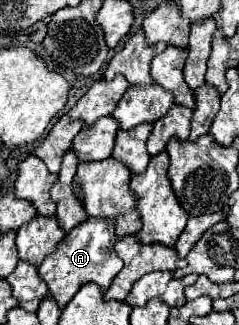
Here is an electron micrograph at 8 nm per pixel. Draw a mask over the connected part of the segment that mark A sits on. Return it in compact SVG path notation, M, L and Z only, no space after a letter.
M88 217L84 223L74 227L74 231L70 231L62 239L62 243L56 247L52 255L44 259L44 263L38 267L38 273L42 281L46 281L48 291L56 299L60 309L64 309L70 303L70 299L78 293L78 289L84 283L96 283L100 289L110 287L112 279L118 275L118 271L124 265L122 259L112 249L114 239L118 237L114 233L114 223L110 223L110 219Z

